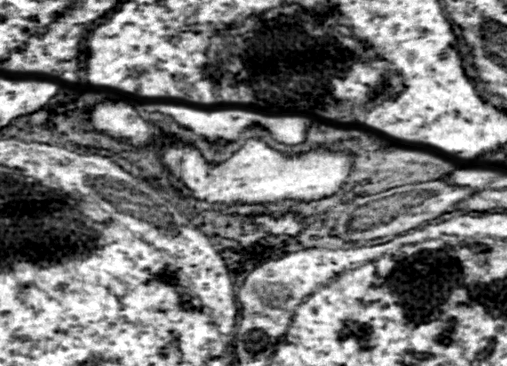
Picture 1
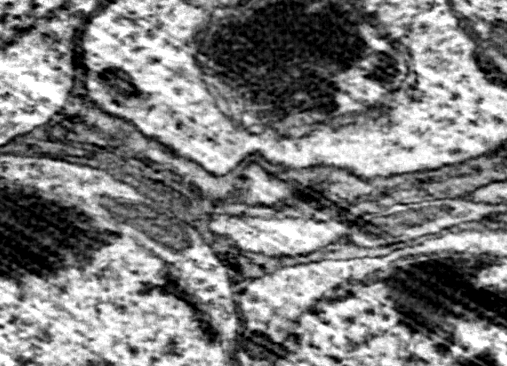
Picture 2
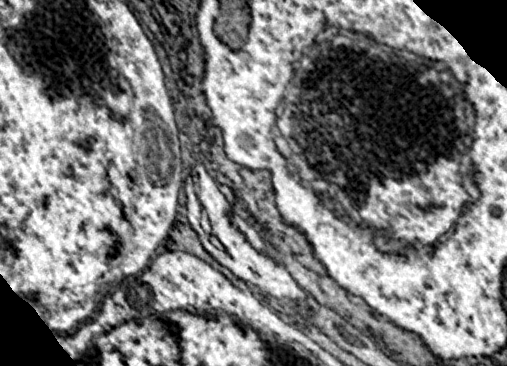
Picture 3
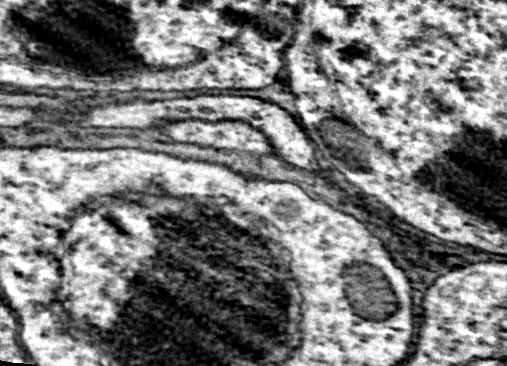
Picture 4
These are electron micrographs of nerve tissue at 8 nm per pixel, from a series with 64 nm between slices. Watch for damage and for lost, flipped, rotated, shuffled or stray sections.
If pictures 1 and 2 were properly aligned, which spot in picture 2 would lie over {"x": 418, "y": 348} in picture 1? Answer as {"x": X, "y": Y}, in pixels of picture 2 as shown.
{"x": 417, "y": 356}

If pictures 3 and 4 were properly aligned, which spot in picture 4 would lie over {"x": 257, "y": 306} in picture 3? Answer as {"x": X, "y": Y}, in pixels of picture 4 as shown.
{"x": 176, "y": 87}

